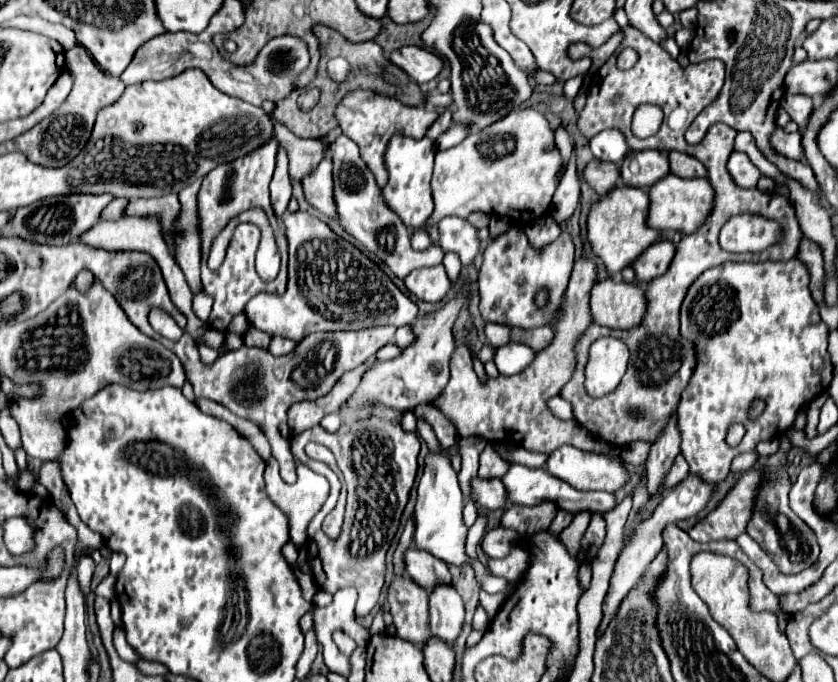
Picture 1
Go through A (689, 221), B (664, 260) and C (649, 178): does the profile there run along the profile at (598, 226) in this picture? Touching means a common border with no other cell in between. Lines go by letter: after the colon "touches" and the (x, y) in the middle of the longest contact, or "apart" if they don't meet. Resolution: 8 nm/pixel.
A: touches (648, 214)
B: touches (647, 248)
C: touches (633, 186)

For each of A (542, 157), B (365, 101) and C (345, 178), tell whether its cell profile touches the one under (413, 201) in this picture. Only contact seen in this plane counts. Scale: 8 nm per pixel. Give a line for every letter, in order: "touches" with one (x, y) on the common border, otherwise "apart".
A: touches (431, 189)
B: touches (387, 147)
C: touches (392, 210)

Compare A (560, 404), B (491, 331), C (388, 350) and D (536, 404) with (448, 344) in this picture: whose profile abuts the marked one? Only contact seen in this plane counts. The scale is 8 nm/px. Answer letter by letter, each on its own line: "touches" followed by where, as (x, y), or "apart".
A: apart
B: apart
C: touches (390, 359)
D: touches (449, 374)

